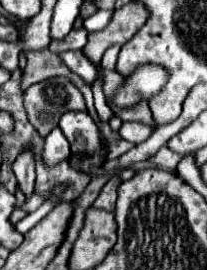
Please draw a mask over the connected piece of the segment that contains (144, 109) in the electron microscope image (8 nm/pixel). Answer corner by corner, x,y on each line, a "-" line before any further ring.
139,103
139,105
131,107
131,109
121,109
121,111
117,111
117,115
119,115
124,122
136,121
147,124
149,127
157,127
155,121
153,121
151,111
149,111
149,107
147,107
147,103

